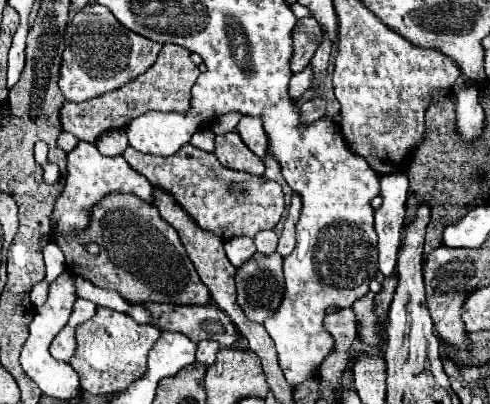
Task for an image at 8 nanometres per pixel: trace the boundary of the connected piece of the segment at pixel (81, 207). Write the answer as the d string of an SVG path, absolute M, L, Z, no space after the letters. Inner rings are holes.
M80 142L70 154L68 154L68 176L66 176L66 186L60 198L54 204L54 214L52 214L52 230L54 234L70 234L76 228L86 228L90 222L90 210L92 206L102 200L108 192L132 192L140 196L142 200L152 200L152 184L136 174L128 162L122 156L102 156L94 144Z

